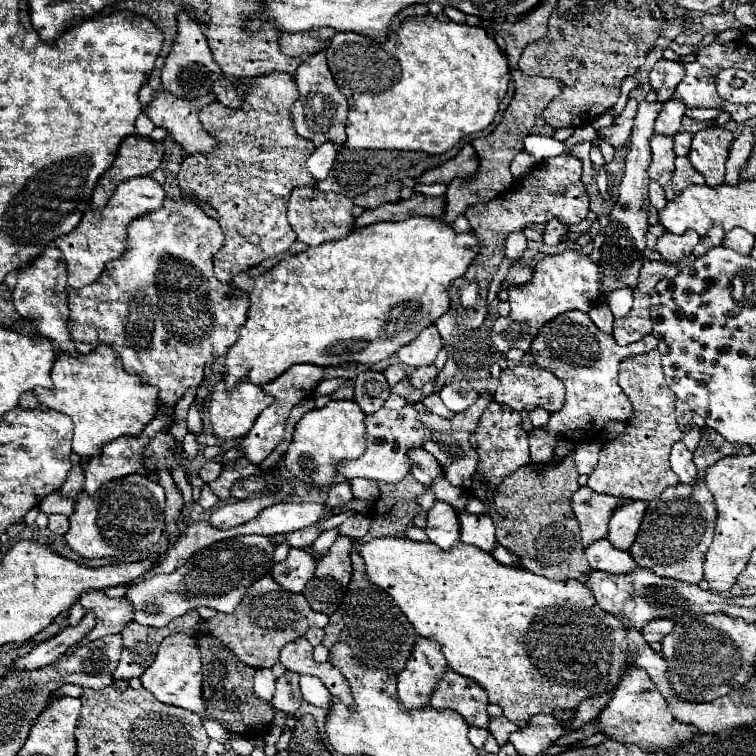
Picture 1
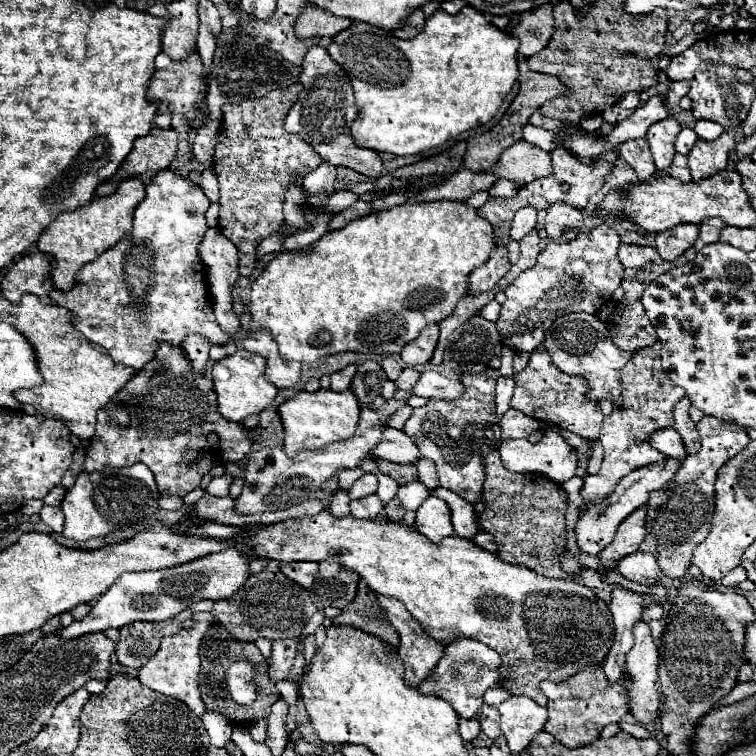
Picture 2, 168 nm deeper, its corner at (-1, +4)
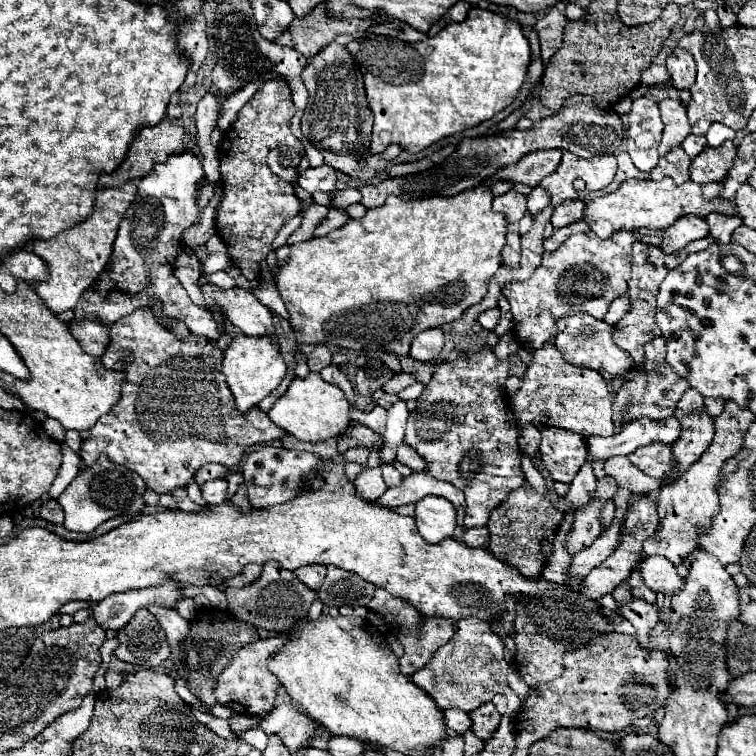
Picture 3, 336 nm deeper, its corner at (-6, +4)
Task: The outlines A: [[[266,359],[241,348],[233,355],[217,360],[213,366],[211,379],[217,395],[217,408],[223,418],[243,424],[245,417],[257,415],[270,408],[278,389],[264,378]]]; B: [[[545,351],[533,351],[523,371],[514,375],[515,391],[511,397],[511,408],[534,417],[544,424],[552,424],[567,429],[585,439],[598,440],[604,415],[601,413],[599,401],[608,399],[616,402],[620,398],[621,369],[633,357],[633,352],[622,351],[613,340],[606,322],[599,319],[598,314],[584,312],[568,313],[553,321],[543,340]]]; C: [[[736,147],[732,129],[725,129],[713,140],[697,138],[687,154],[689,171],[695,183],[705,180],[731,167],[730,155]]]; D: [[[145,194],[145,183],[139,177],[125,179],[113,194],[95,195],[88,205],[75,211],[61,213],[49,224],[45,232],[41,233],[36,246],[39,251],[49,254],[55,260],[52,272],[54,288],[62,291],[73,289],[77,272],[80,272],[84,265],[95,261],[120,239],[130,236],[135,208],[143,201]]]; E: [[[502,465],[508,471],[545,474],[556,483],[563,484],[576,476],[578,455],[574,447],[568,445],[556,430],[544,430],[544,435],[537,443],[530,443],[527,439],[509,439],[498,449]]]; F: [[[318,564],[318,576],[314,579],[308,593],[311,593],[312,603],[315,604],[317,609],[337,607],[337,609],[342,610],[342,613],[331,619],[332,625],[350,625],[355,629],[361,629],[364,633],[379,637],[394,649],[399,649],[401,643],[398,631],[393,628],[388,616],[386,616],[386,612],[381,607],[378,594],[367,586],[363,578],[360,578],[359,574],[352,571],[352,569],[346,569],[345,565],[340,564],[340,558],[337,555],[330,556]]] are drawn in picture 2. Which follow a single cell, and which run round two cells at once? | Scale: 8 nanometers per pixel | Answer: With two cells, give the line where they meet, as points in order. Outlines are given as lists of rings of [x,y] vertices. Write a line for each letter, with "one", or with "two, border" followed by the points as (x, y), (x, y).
A: one
B: two, border (545, 350), (552, 362), (563, 372), (582, 376), (587, 381), (585, 395), (598, 404)
C: one
D: one
E: one
F: two, border (360, 578), (357, 582), (354, 596), (341, 609)

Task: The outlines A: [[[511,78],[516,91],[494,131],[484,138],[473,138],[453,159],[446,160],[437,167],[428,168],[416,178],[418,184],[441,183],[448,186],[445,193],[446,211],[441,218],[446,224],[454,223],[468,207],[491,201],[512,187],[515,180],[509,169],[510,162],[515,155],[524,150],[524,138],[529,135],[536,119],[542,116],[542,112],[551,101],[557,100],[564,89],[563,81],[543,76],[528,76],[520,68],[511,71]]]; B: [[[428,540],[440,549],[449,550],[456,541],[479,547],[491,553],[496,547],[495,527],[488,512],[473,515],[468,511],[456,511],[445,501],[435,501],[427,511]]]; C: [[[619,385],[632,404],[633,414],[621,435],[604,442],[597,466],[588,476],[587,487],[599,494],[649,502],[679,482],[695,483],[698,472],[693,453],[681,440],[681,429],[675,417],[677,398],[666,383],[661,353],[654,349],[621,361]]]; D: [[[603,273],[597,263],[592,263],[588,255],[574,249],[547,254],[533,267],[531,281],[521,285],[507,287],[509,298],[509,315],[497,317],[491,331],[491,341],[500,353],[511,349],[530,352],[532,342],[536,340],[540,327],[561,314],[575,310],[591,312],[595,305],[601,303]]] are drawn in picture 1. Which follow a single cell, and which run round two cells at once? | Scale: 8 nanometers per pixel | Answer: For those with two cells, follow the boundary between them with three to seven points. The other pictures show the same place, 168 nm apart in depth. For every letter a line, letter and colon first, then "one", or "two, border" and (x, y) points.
A: two, border (471, 143), (471, 147), (477, 156), (477, 169), (469, 177), (456, 176), (448, 185)
B: two, border (457, 512), (459, 526), (459, 539)
C: two, border (680, 440), (671, 447), (668, 453), (669, 467), (678, 477), (679, 481)
D: one

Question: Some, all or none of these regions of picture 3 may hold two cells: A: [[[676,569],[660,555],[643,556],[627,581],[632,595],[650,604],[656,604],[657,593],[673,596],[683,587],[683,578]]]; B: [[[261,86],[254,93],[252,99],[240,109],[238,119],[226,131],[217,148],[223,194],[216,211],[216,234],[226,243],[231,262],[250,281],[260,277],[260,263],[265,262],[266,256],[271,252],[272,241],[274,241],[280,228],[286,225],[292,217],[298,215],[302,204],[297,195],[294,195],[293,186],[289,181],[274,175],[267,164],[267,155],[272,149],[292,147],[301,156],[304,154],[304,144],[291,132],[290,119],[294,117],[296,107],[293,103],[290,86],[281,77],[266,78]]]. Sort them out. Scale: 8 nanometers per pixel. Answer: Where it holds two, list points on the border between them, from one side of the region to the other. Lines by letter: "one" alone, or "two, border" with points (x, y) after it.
A: two, border (640, 561), (641, 578), (656, 593)
B: one

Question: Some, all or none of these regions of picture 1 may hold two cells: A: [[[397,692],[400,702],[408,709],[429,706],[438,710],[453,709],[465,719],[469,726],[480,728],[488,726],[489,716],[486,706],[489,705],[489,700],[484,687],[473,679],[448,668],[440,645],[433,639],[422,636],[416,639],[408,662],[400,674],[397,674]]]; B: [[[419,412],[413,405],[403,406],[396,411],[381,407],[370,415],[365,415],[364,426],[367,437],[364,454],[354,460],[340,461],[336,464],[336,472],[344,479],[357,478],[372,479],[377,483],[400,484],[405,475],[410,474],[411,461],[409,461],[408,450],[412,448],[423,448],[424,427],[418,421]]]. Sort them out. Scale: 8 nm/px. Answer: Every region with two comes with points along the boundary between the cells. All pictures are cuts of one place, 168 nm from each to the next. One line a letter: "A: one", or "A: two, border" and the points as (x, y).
A: two, border (447, 667), (432, 688), (428, 697), (429, 705)
B: one

